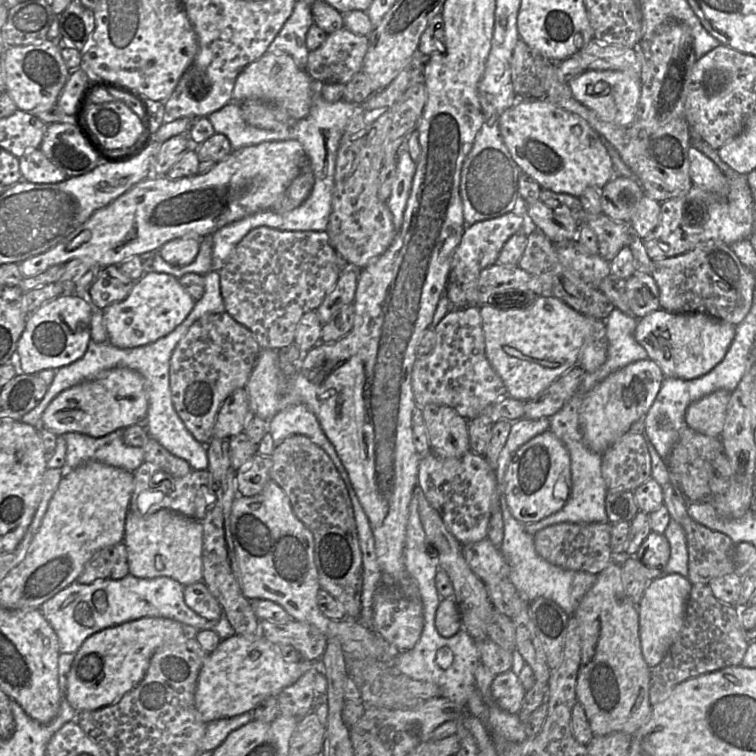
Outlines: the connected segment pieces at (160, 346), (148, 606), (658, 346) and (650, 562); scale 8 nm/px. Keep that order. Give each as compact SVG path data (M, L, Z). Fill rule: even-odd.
M210 271L204 275L204 294L195 302L187 318L168 335L157 341L133 348L118 348L108 341L96 343L90 340L85 354L71 364L56 370L54 379L40 403L21 418L21 422L33 427L41 427L41 417L47 406L64 390L96 378L101 372L118 367L126 367L138 372L145 384L148 396L148 410L144 425L151 438L156 440L174 456L189 463L192 470L206 470L208 467L207 445L199 443L187 430L176 413L171 397L169 370L170 359L176 345L186 334L189 327L199 318L207 314L225 312L224 302L220 291L219 272Z
M130 573L122 579L97 579L90 584L73 582L52 598L44 602L40 611L55 631L60 646L60 652L76 654L83 642L91 635L125 622L134 621L143 617L168 618L198 631L213 630L216 622L211 622L190 609L184 600L184 586L170 577L156 577L152 579L138 578Z
M658 309L637 320L636 341L647 351L648 358L657 363L665 378L691 380L710 372L725 357L736 332L736 326L705 313L670 313Z
M651 531L634 556L644 567L646 578L651 581L664 574L670 553L665 535Z

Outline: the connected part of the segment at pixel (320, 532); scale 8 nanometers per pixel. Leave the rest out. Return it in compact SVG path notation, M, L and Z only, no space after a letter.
M295 434L274 448L270 478L289 497L295 515L314 537L314 559L320 587L329 592L343 607L346 618L358 620L361 611L362 553L357 535L354 510L348 489L328 454L307 436Z

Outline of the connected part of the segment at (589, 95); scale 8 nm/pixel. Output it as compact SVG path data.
M586 70L569 82L573 96L603 120L619 126L633 123L641 96L641 80L622 71Z

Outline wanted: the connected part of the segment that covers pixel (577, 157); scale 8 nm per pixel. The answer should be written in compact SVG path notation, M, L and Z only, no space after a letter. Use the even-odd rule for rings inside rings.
M518 99L500 118L500 132L513 160L521 170L539 183L542 189L579 197L586 188L602 189L614 176L611 157L601 135L579 115L548 99Z

